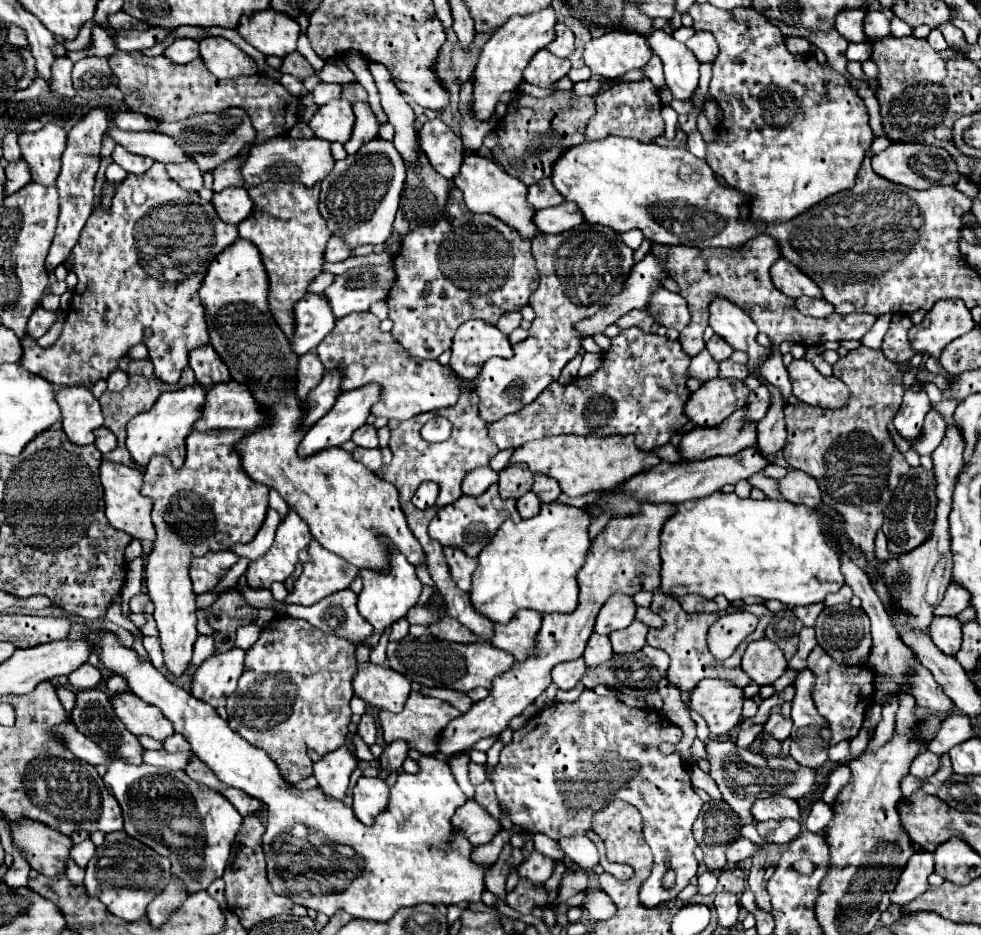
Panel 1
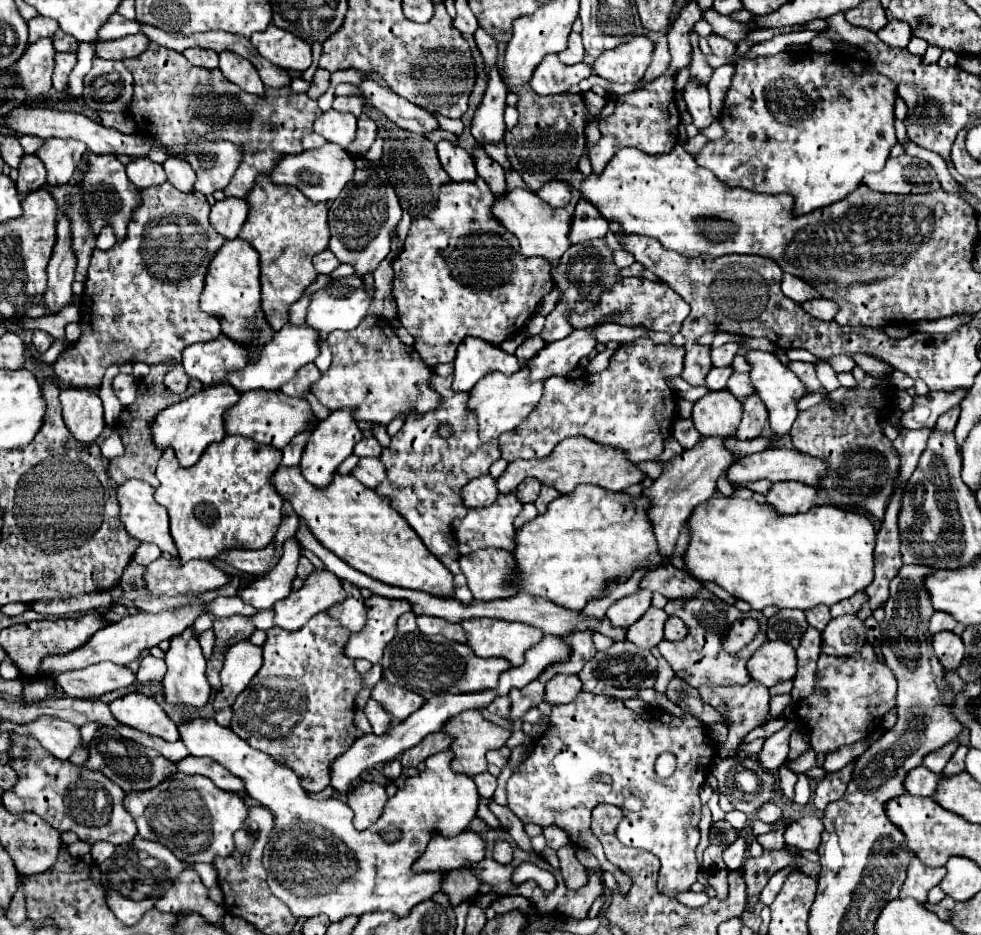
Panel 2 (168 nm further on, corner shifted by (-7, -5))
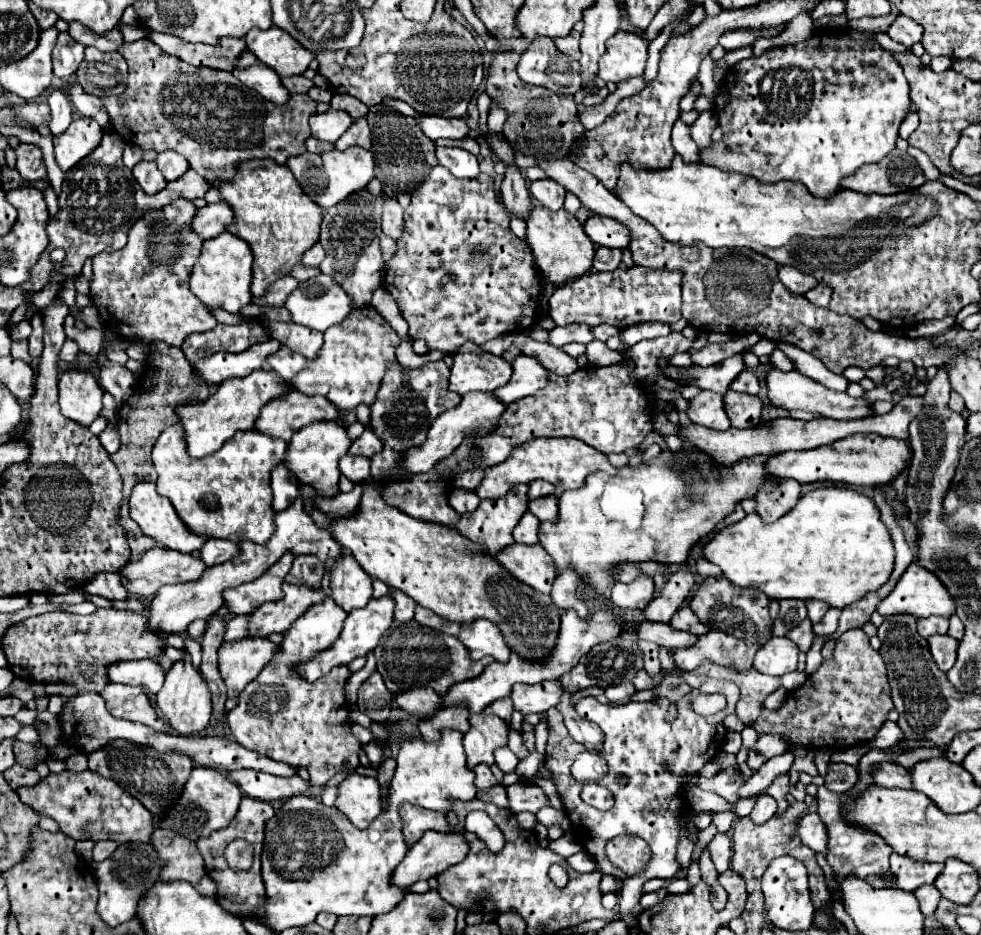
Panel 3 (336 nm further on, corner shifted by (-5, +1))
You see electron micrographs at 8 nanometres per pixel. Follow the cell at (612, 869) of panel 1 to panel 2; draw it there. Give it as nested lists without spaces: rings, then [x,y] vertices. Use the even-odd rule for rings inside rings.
[[[581,692],[581,694],[577,696],[575,702],[554,706],[551,711],[550,723],[549,728],[543,732],[541,736],[535,738],[535,742],[533,742],[533,752],[521,762],[521,766],[517,768],[517,772],[515,772],[515,774],[509,778],[509,782],[507,782],[507,802],[509,802],[507,806],[513,810],[513,814],[515,814],[523,824],[539,824],[541,828],[545,828],[545,826],[559,826],[561,830],[565,830],[567,836],[569,836],[569,840],[571,840],[573,844],[577,844],[579,848],[585,848],[585,850],[589,850],[589,852],[593,852],[593,854],[597,856],[601,868],[607,870],[607,872],[611,872],[611,874],[615,876],[617,884],[621,886],[621,892],[627,894],[627,890],[631,888],[629,876],[627,876],[623,870],[619,870],[617,866],[613,866],[613,864],[605,858],[603,848],[601,848],[601,842],[593,836],[593,832],[591,832],[591,828],[589,828],[589,826],[591,826],[591,800],[595,802],[595,806],[601,804],[601,802],[615,804],[615,806],[619,806],[619,808],[623,810],[623,814],[625,814],[625,818],[623,818],[621,824],[617,826],[618,839],[628,847],[651,850],[651,852],[659,858],[661,863],[657,882],[657,889],[659,892],[665,894],[665,896],[669,896],[669,898],[677,898],[679,892],[691,890],[691,884],[697,880],[697,872],[699,872],[699,866],[697,866],[697,860],[695,860],[695,850],[697,850],[697,844],[699,844],[699,840],[701,840],[701,834],[699,834],[699,820],[701,820],[699,788],[701,788],[701,784],[705,782],[705,770],[707,770],[707,766],[711,764],[713,754],[715,754],[713,746],[709,746],[709,742],[707,742],[707,728],[705,728],[697,718],[693,718],[693,716],[677,718],[677,716],[673,716],[673,714],[667,714],[667,712],[661,712],[661,710],[655,710],[655,708],[653,708],[653,710],[647,710],[647,712],[643,712],[643,714],[637,714],[637,712],[629,710],[629,708],[627,708],[621,700],[617,700],[617,698],[605,698],[605,696],[597,696],[597,694],[589,694],[589,692]],[[667,750],[673,752],[673,754],[677,756],[677,770],[675,770],[675,774],[673,774],[671,778],[661,780],[661,778],[655,774],[655,768],[653,768],[653,766],[655,766],[657,756],[659,756],[661,752],[667,752]],[[599,774],[609,774],[609,776],[611,776],[611,782],[609,782],[609,784],[599,782],[599,780],[597,780]]]

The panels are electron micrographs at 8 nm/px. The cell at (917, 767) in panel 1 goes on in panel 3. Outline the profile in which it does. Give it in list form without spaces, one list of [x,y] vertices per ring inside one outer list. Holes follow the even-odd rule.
[[[881,762],[875,770],[871,770],[875,786],[885,788],[911,788],[909,770],[903,766],[895,766],[893,762]]]

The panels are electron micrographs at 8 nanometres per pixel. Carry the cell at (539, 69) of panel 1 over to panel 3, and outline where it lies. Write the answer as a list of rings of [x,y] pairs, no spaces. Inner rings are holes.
[[[539,38],[521,54],[517,74],[523,82],[549,88],[557,94],[577,94],[581,90],[579,64],[563,56],[551,38]]]

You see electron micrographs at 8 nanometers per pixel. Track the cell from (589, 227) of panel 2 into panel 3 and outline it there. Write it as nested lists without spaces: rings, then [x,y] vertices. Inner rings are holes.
[[[595,214],[595,218],[591,218],[591,222],[587,222],[587,226],[583,226],[587,236],[591,238],[591,242],[599,244],[599,246],[609,246],[609,248],[627,248],[631,242],[631,232],[629,228],[625,228],[625,224],[607,218],[607,216],[599,216]]]

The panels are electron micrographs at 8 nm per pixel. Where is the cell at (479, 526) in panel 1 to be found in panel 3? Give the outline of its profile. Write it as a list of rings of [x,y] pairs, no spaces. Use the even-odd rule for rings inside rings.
[[[515,484],[507,496],[503,498],[497,498],[497,500],[481,500],[481,504],[477,506],[475,512],[471,514],[463,514],[459,524],[457,524],[457,530],[459,534],[463,534],[465,538],[469,538],[471,542],[475,544],[481,544],[485,550],[489,550],[493,556],[497,552],[501,552],[503,548],[511,546],[513,544],[513,528],[517,526],[517,522],[521,520],[521,516],[527,512],[527,504],[529,504],[529,486],[527,484]]]

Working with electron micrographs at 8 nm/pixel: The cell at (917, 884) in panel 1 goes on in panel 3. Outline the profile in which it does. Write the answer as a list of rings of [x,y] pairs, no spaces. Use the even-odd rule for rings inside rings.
[[[891,854],[889,864],[891,864],[891,872],[897,878],[895,886],[905,892],[913,892],[915,888],[919,888],[923,884],[933,884],[935,878],[939,876],[939,872],[943,870],[943,864],[915,862],[915,860],[903,858],[899,854]]]

